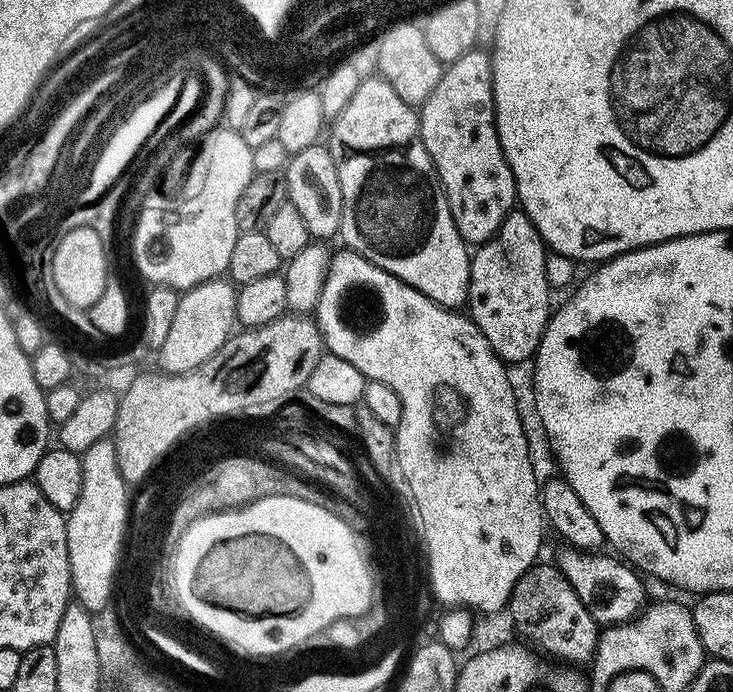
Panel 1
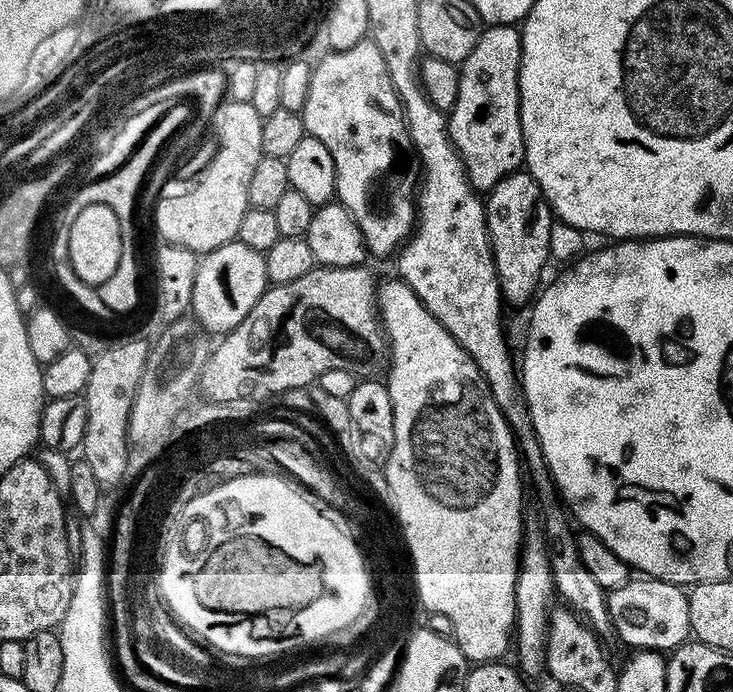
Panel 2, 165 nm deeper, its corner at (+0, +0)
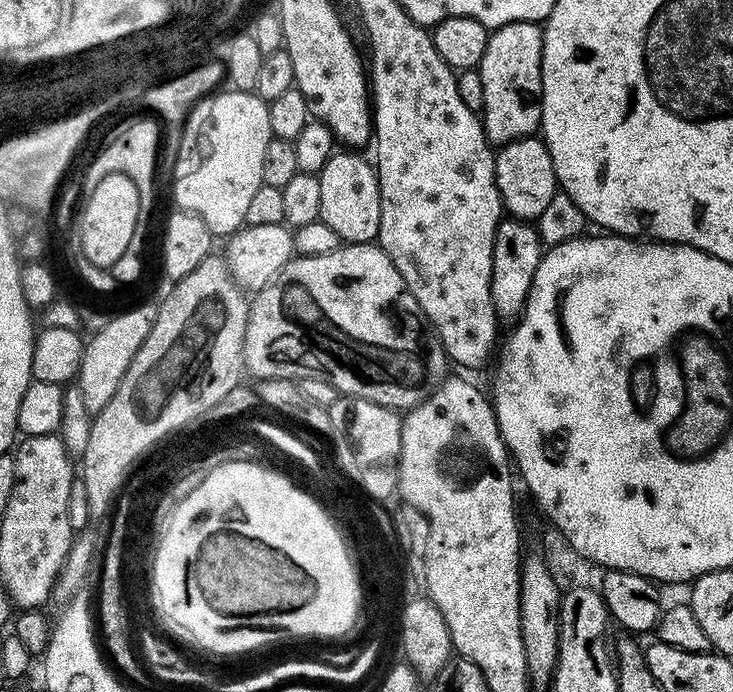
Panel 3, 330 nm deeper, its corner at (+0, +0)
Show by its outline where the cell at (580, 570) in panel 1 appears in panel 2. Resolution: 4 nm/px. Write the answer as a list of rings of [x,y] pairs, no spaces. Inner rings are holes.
[[[629,578],[622,586],[611,589],[607,597],[616,640],[629,644],[629,649],[668,654],[689,639],[692,627],[688,592],[681,585],[651,578]]]

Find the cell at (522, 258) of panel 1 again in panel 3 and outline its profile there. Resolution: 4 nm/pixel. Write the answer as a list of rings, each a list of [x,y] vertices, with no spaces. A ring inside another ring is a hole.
[[[531,136],[501,145],[495,158],[495,184],[498,186],[503,209],[513,219],[534,222],[540,217],[558,191],[553,160],[543,139]]]

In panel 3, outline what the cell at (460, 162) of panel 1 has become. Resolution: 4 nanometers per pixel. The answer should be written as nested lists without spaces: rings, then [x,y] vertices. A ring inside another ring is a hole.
[[[519,20],[518,22],[510,22],[502,25],[501,28],[491,29],[488,41],[486,42],[486,50],[480,59],[478,71],[482,82],[482,123],[484,126],[484,133],[488,139],[489,144],[493,146],[501,146],[508,144],[512,140],[522,139],[524,137],[531,137],[533,133],[540,127],[540,66],[542,64],[542,42],[544,41],[544,29],[539,23],[530,20]]]

